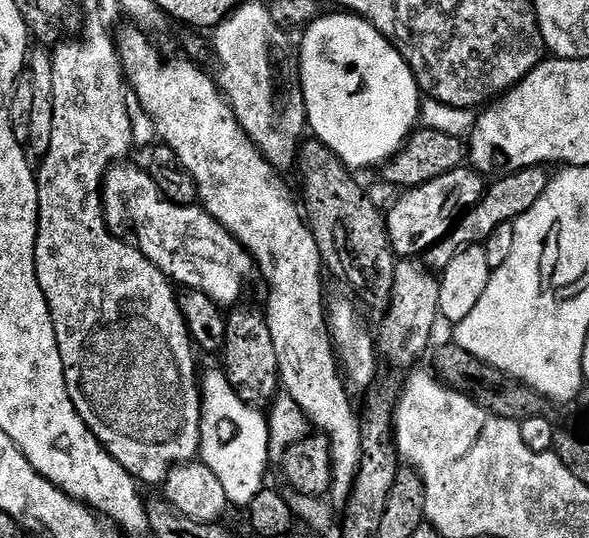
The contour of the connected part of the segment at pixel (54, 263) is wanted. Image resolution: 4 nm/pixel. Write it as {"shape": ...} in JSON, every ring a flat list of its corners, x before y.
{"shape":[[91,19,87,23,87,32,83,39,71,39,59,48,54,48,53,65,53,141,49,151,43,155,37,167,39,180,39,232,35,246,35,268,37,281,41,285,41,293,45,293,45,301,49,305,49,313,53,317,53,329,57,333,57,345,61,349,61,361,65,369,65,381,69,389,69,397,77,409,77,413,89,425,89,429,99,438,104,449,123,466,128,473,134,475,140,484,162,484,171,468,180,463,190,463,199,455,201,441,201,413,203,401,201,398,201,383,195,379,195,355,187,323,179,308,176,288,149,257,140,253,134,242,127,243,116,232,107,228,107,218,103,216,103,179,107,176,107,168,128,158,133,151,131,142,131,122,127,108,128,92,125,90,125,76,122,61,119,58,119,48,116,40,107,32,107,27,99,19]]}

